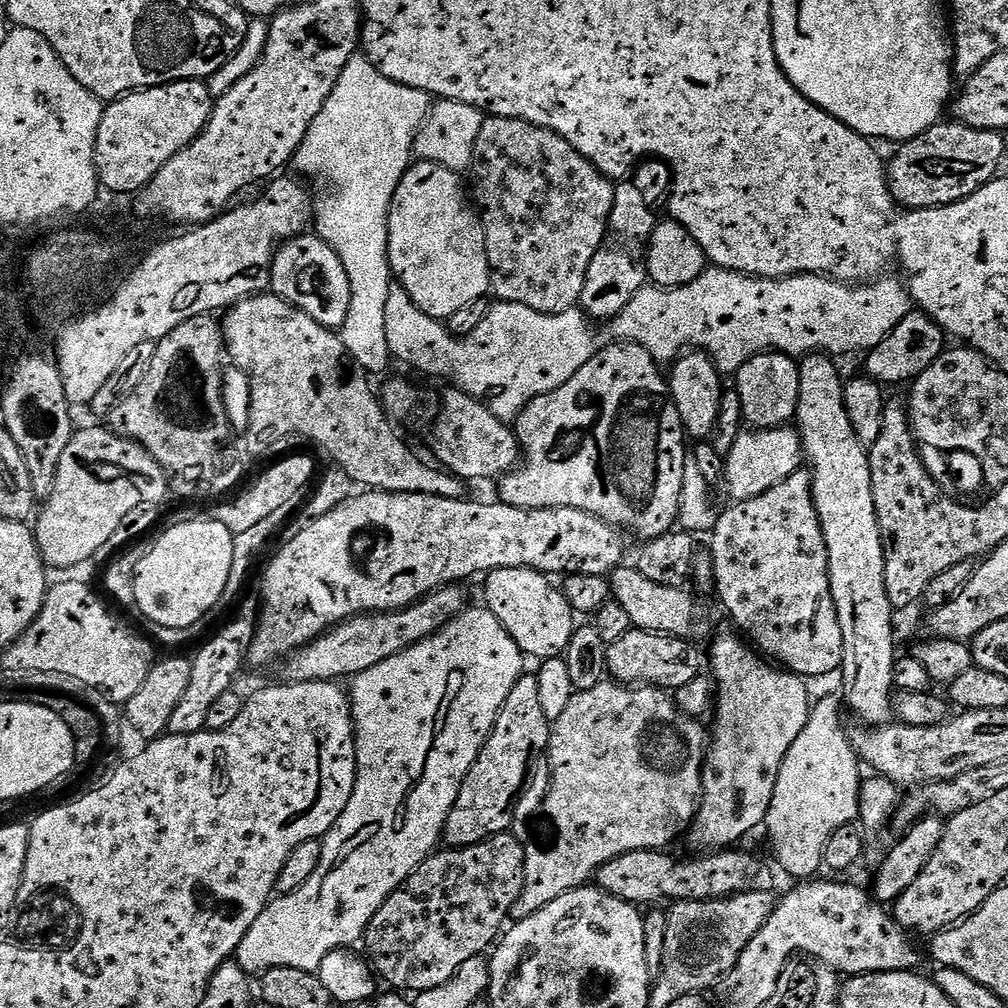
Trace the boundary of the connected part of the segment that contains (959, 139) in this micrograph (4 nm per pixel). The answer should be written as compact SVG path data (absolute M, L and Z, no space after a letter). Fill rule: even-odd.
M941 122L930 130L918 134L918 138L901 143L887 161L888 189L893 200L902 208L941 208L947 204L957 204L958 201L972 196L982 186L997 179L1001 171L1000 163L1004 160L1005 137L999 132L978 130L959 122Z

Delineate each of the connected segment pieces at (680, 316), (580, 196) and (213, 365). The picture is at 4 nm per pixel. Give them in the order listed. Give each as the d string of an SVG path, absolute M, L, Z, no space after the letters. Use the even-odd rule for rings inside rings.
M715 266L705 267L694 282L681 288L645 286L638 290L630 306L607 325L616 342L645 348L661 365L673 363L685 350L707 352L721 374L735 374L750 358L775 350L793 358L809 354L827 354L841 358L847 352L877 348L906 318L910 311L910 292L903 283L880 278L871 286L849 286L826 276L789 276L787 280L761 280Z
M505 116L485 119L474 146L470 196L488 235L488 265L492 268L490 288L494 296L496 292L497 301L530 306L530 310L551 316L579 305L590 262L594 262L594 254L605 247L604 235L610 232L608 219L616 193L613 181L602 175L582 153L580 148L570 146L566 138L548 128Z
M211 315L190 318L158 341L154 362L150 362L150 370L146 370L146 378L142 378L138 390L106 418L111 431L142 445L157 460L170 481L171 491L188 500L220 496L244 476L244 460L232 445L232 424L224 405L224 360L226 364L221 321Z

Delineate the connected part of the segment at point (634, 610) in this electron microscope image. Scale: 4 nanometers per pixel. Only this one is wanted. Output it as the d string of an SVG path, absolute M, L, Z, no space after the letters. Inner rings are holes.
M621 566L611 573L612 597L615 603L626 610L633 629L637 632L657 632L659 636L678 636L681 638L697 638L711 630L708 612L688 593L687 587L658 586L658 582L650 582L646 574L642 574L635 566Z

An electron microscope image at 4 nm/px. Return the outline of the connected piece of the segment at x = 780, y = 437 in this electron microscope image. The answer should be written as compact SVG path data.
M795 427L742 430L726 454L722 488L728 491L729 501L732 502L758 498L780 482L786 482L790 474L801 471L803 456L804 441Z

